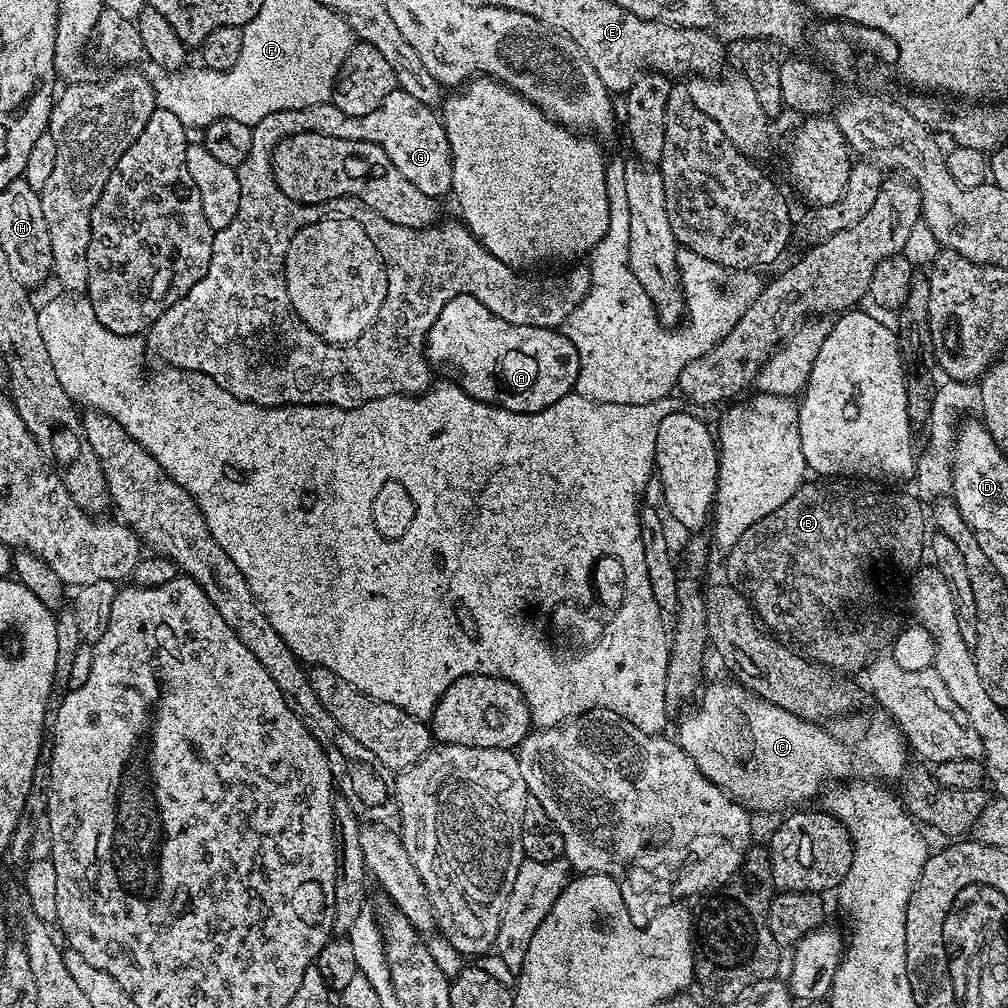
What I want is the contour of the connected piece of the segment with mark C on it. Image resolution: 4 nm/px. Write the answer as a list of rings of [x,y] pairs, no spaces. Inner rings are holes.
[[[731,682],[732,684],[712,684],[709,683],[703,689],[702,695],[699,697],[696,709],[689,716],[684,716],[680,720],[680,729],[674,733],[675,739],[678,741],[680,749],[692,759],[698,766],[698,770],[702,770],[702,774],[710,782],[721,785],[729,796],[740,801],[745,808],[756,812],[772,812],[775,808],[784,808],[787,804],[796,804],[792,806],[804,806],[807,800],[812,800],[821,795],[822,789],[829,783],[827,782],[831,776],[844,776],[840,778],[848,778],[853,774],[863,774],[868,778],[875,778],[880,782],[888,782],[884,780],[899,781],[903,777],[906,769],[909,767],[908,756],[910,757],[910,749],[905,741],[903,732],[900,731],[895,720],[883,711],[876,710],[876,713],[869,718],[864,724],[864,729],[861,730],[860,736],[856,736],[853,740],[843,740],[836,732],[831,732],[831,727],[825,726],[823,723],[814,720],[803,720],[800,716],[794,715],[790,710],[782,710],[782,706],[772,704],[768,700],[762,699],[755,692],[749,692],[741,683]]]

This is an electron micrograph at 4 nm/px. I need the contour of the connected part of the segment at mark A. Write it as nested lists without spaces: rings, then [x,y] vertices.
[[[455,296],[430,326],[424,355],[433,373],[457,384],[466,394],[508,412],[540,412],[575,389],[580,373],[578,350],[563,331],[518,326],[498,318],[478,298]]]

